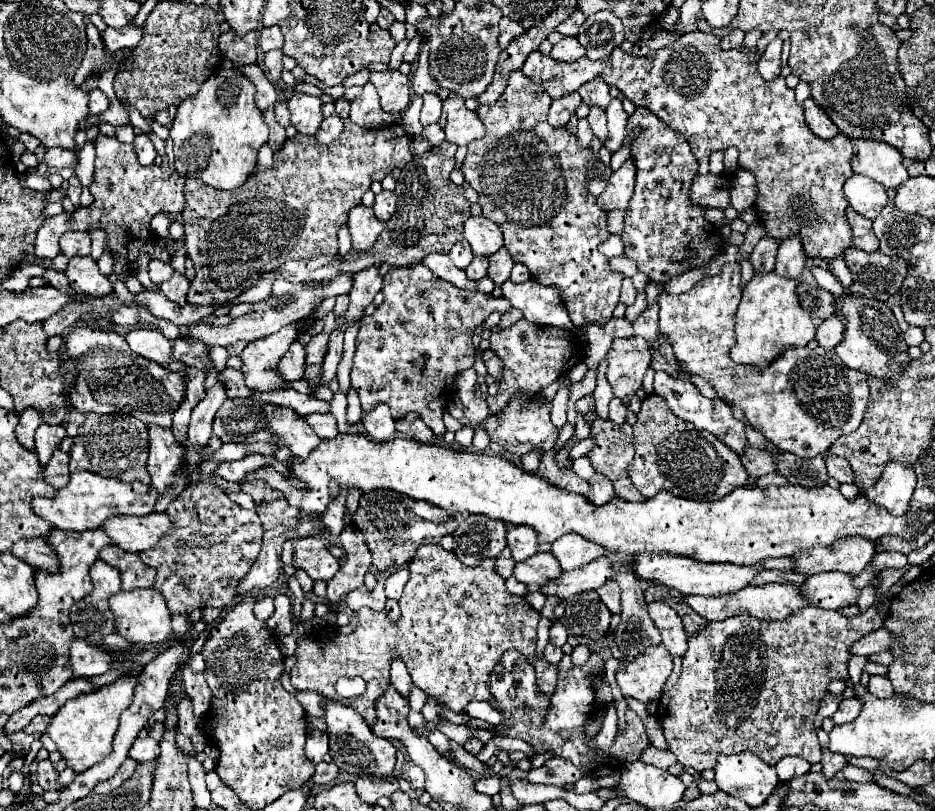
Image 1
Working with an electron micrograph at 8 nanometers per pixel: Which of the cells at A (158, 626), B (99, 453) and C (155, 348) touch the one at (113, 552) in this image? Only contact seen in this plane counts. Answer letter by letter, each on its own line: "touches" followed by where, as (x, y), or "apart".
A: touches (136, 588)
B: apart
C: apart

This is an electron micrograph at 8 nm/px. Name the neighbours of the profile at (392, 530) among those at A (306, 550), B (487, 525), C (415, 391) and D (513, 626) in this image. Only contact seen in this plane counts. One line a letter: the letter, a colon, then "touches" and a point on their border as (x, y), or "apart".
A: apart
B: touches (460, 523)
C: apart
D: touches (420, 546)

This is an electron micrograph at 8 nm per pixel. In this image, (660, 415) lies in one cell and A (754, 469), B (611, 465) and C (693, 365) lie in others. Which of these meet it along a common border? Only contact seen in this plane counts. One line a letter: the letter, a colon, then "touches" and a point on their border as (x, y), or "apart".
A: touches (744, 466)
B: touches (631, 463)
C: apart

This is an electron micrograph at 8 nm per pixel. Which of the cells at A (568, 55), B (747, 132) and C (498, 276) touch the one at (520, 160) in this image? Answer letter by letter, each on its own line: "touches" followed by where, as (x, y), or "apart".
A: apart
B: touches (536, 83)
C: touches (510, 253)

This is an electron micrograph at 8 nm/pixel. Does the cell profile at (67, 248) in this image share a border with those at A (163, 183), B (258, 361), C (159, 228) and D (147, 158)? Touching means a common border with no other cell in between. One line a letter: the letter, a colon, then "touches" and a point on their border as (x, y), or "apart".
A: touches (68, 231)
B: apart
C: apart
D: apart

